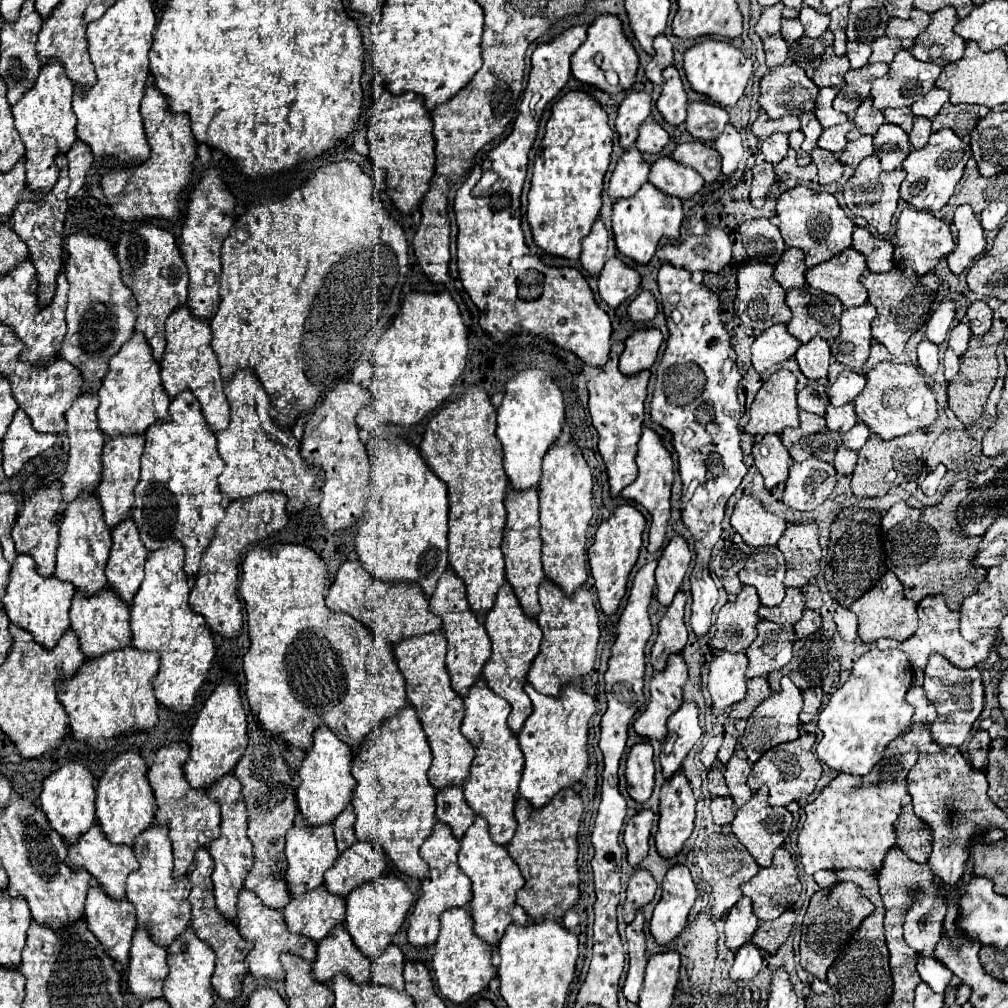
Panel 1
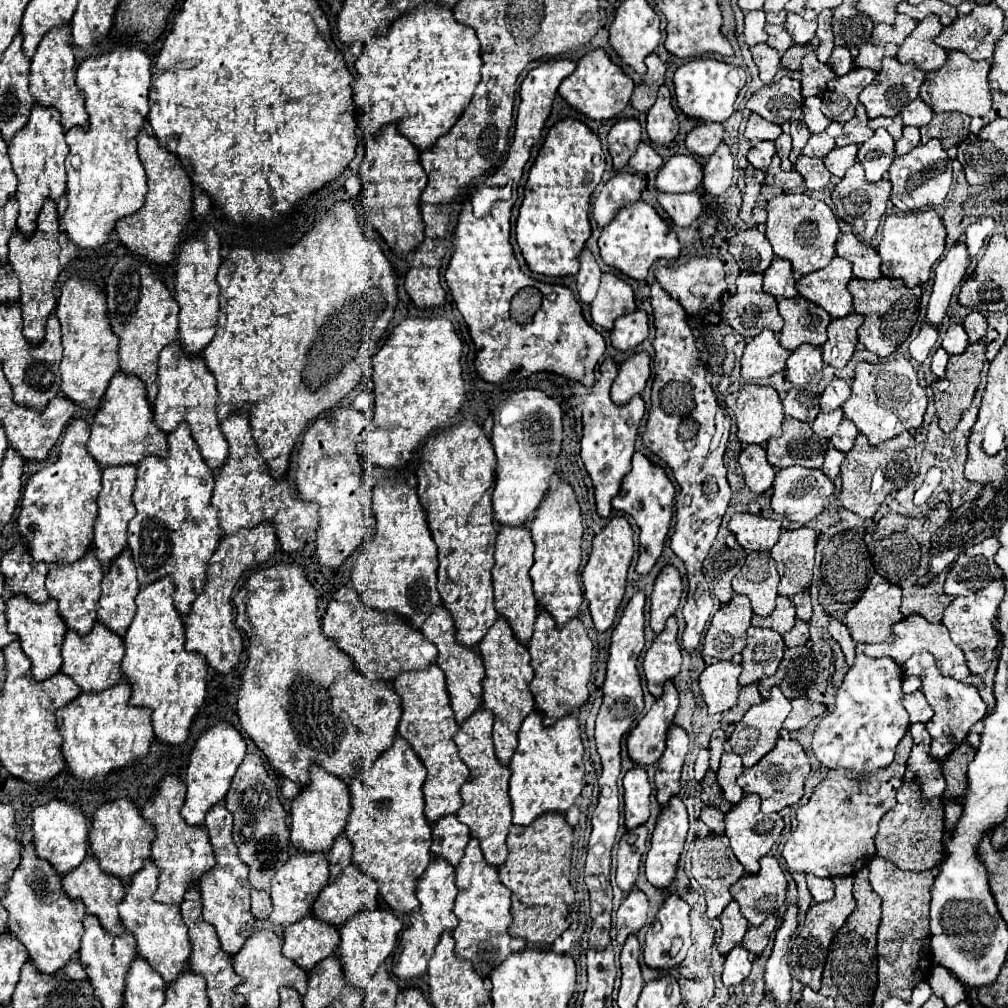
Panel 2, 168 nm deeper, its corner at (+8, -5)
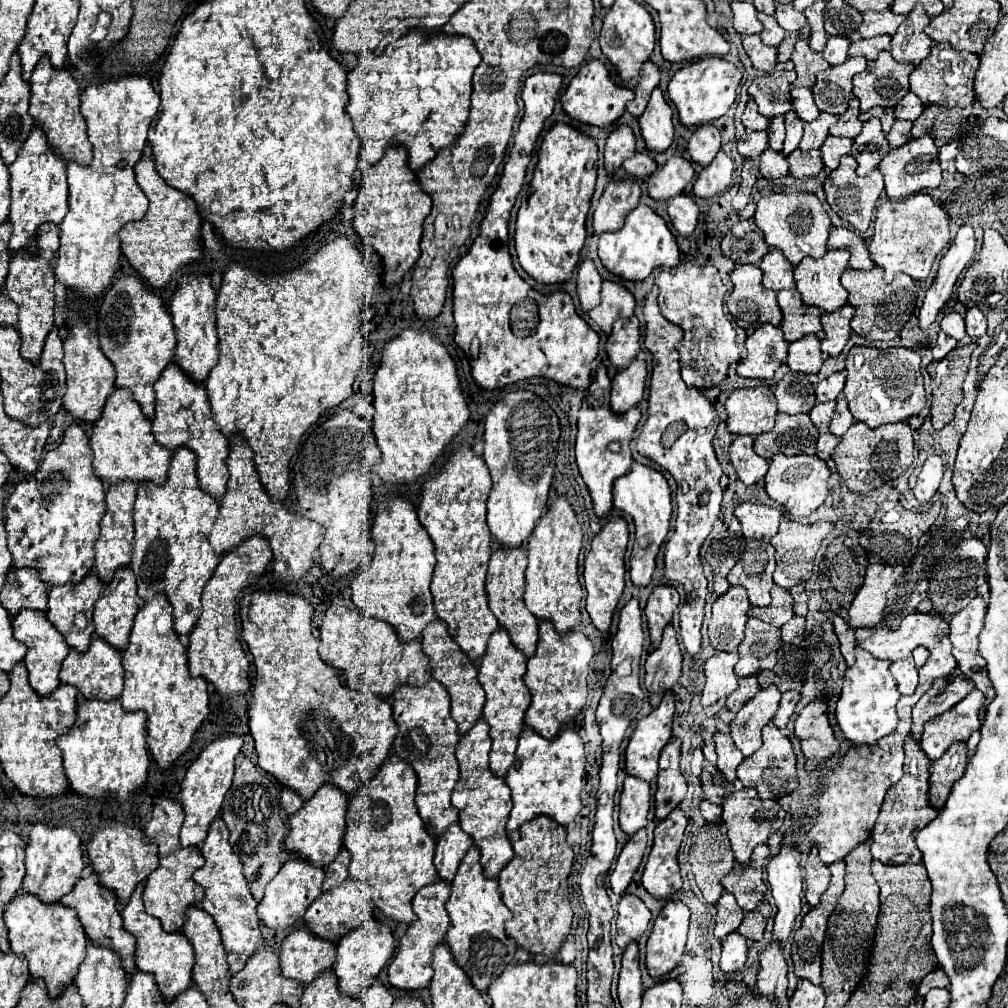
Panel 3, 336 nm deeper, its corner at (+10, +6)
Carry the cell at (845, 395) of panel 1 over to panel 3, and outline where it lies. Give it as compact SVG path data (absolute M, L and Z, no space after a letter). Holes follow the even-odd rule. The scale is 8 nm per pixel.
M837 372L837 374L831 374L831 376L823 378L823 380L817 384L817 388L815 388L817 400L819 400L819 402L837 400L839 394L843 392L843 386L845 386L845 372Z

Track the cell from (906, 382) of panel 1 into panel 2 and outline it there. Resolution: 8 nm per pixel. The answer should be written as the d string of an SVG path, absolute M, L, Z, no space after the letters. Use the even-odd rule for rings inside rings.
M909 359L885 361L885 363L859 363L855 379L851 383L851 397L843 403L845 417L869 439L871 445L879 445L905 431L915 431L923 423L927 409L927 395L917 381L917 371Z

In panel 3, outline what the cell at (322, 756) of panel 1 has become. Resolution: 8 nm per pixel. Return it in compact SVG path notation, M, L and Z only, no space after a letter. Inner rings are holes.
M331 784L321 786L315 792L315 796L311 800L307 800L303 804L303 808L289 818L289 834L285 838L285 848L289 852L303 856L303 860L311 862L313 866L327 868L343 846L345 810L347 810L347 796L339 790L335 790L335 786L331 786Z

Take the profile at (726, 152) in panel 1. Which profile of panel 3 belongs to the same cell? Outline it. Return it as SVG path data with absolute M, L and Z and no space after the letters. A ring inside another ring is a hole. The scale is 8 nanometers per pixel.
M721 150L715 160L703 168L693 184L693 194L697 198L711 198L715 194L721 194L733 176L733 160Z

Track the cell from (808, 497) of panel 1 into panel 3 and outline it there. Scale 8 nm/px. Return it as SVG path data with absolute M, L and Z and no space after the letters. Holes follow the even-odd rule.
M775 454L775 458L771 458L769 470L765 474L765 490L767 490L769 498L775 500L777 504L785 506L789 510L789 514L793 514L797 518L805 518L825 502L825 498L829 494L829 488L827 488L829 476L831 476L829 466L817 456Z

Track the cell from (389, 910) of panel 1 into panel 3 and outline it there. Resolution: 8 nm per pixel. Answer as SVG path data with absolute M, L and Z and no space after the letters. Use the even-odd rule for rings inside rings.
M373 920L373 922L361 924L357 930L351 930L349 934L345 934L345 938L341 938L341 942L337 942L337 960L333 964L333 972L337 974L339 992L347 994L351 998L359 998L359 994L363 994L363 990L367 990L367 986L371 986L371 982L375 982L375 978L379 976L383 966L391 960L393 952L395 952L393 934L391 934L389 926L385 926L381 922Z

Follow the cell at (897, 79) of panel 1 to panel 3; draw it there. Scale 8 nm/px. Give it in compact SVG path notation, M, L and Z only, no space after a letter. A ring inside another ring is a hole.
M881 52L863 72L853 78L853 94L861 102L861 110L873 106L897 106L897 102L909 92L909 74L915 64L903 64L893 60L889 52Z

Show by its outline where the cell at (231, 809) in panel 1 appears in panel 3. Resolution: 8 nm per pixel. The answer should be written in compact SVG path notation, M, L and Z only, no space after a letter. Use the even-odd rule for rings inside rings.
M217 818L211 828L209 834L201 846L201 854L205 858L205 866L199 868L193 874L193 880L203 888L205 896L201 900L201 910L205 910L207 914L213 916L219 932L221 932L221 940L223 946L227 950L227 962L229 962L229 976L237 974L247 960L259 950L259 946L263 946L263 934L261 934L261 924L255 912L257 902L253 900L251 892L249 892L249 882L243 876L241 870L241 860L239 856L233 852L233 848L227 842L229 838L229 830L225 826L225 822L221 818Z

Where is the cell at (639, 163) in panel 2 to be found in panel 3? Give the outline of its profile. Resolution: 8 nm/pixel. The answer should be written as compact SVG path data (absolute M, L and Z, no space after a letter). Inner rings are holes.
M643 152L643 154L635 154L633 158L625 160L623 168L625 168L627 174L631 174L635 178L641 178L641 176L651 176L657 170L657 164L647 152Z

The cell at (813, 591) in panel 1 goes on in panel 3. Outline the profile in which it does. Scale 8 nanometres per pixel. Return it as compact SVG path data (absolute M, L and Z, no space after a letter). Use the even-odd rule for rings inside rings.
M791 590L791 596L793 596L793 612L797 614L797 616L807 616L807 602L805 602L805 598L803 598L803 592L799 592L799 590Z

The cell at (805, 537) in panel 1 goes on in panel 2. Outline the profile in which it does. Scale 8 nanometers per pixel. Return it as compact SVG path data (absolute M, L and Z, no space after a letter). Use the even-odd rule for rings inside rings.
M809 527L783 531L771 549L771 557L777 561L777 571L781 577L779 595L793 597L811 585L815 537L815 531Z

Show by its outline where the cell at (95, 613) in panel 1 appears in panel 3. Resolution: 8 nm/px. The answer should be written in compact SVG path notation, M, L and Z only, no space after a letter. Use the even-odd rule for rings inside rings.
M93 638L87 654L79 654L77 650L71 650L69 656L63 662L63 668L59 672L59 680L63 684L75 686L87 700L115 700L123 692L123 666L121 666L121 652L103 642L103 638Z

